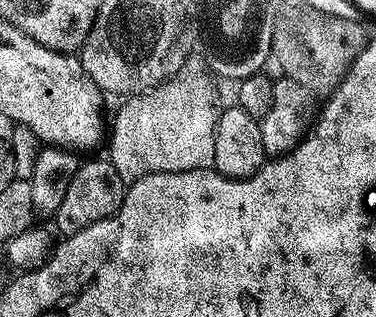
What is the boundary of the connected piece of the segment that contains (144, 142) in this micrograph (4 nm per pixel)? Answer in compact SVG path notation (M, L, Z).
M194 56L188 57L173 77L156 88L127 98L116 118L113 121L111 118L110 136L106 141L107 160L126 183L155 173L211 169L214 166L214 131L220 111L178 111L178 75L182 75L184 89L190 87L190 97L218 101L217 79L205 72L203 60Z

